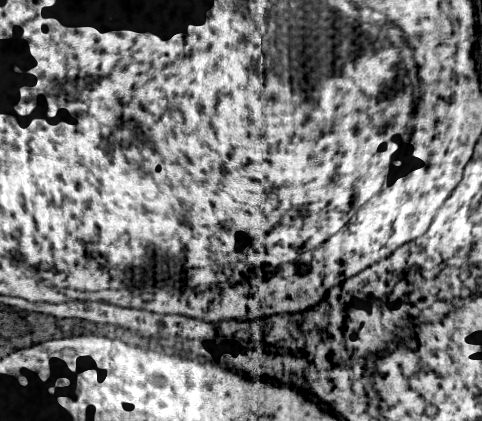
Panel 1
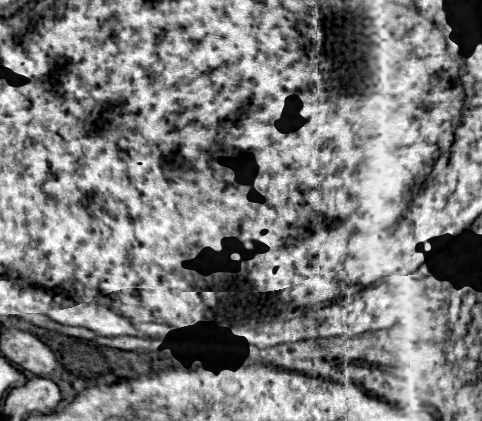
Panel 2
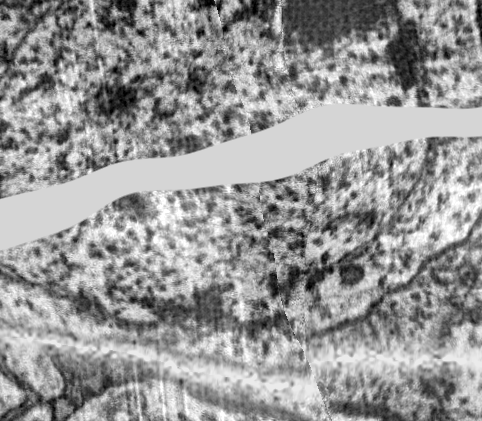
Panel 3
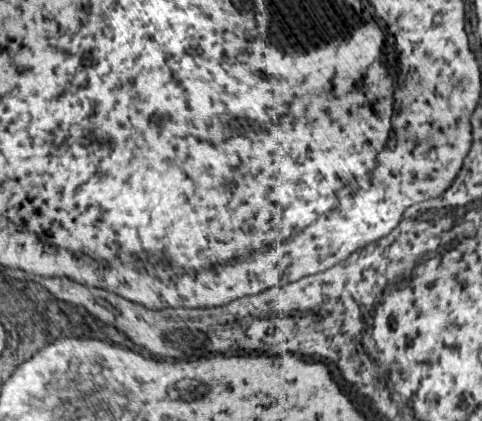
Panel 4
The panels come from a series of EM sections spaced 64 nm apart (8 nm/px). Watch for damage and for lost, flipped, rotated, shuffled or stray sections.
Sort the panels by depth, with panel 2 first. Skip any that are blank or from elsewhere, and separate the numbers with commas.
2, 1, 3, 4

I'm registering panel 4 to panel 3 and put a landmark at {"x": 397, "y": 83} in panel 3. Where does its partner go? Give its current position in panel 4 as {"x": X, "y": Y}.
{"x": 380, "y": 85}

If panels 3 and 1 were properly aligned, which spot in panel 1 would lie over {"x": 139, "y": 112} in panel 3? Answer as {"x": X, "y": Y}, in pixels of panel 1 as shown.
{"x": 95, "y": 99}

